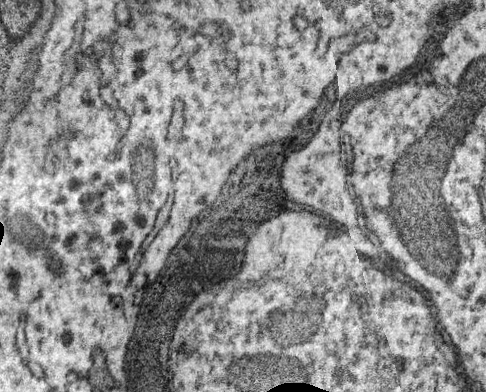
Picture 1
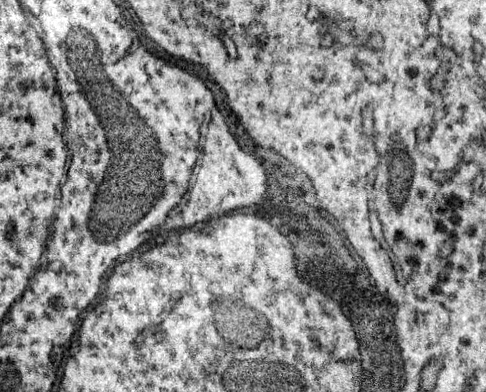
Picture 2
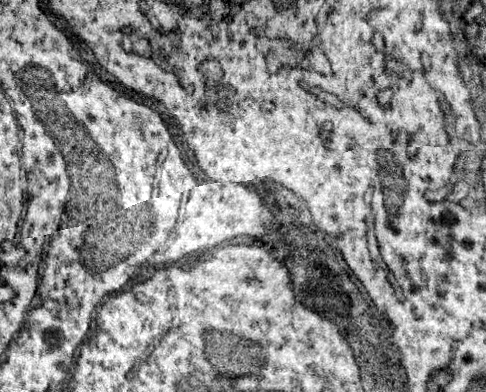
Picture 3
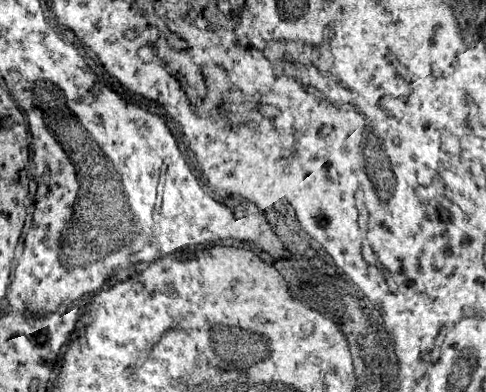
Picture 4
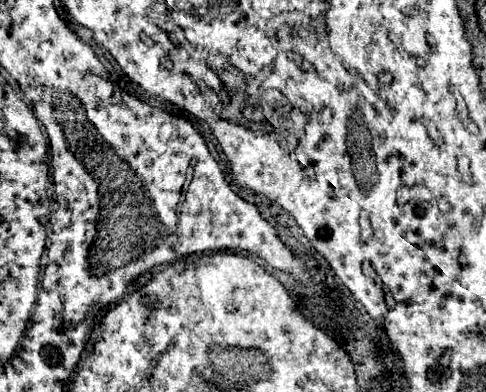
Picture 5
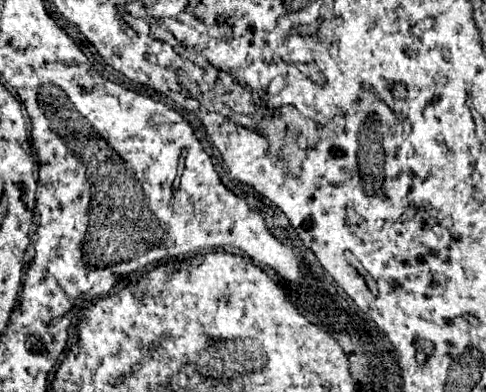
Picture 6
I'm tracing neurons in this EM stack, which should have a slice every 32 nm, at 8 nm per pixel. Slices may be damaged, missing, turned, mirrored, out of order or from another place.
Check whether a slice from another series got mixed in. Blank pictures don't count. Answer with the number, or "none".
none

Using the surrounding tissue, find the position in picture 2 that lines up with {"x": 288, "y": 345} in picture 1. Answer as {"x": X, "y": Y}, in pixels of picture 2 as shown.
{"x": 242, "y": 348}

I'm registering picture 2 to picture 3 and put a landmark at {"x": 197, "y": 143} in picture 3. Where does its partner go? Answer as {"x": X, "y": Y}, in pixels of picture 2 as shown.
{"x": 241, "y": 108}

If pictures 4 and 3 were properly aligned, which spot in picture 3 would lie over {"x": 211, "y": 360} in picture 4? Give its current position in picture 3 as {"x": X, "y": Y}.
{"x": 206, "y": 366}

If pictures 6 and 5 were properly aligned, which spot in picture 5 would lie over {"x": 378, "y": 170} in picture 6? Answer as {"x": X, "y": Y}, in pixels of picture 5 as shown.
{"x": 368, "y": 154}

